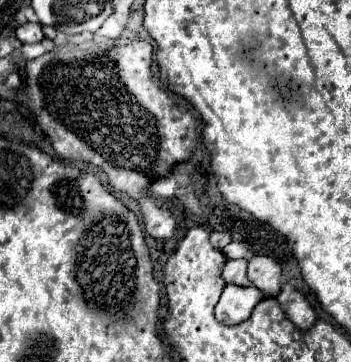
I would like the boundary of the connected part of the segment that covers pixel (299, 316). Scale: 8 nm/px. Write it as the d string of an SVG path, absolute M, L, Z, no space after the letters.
M282 285L280 293L278 293L278 303L282 307L282 311L286 313L286 317L300 329L308 329L314 325L316 321L316 313L312 311L312 307L308 305L306 297L296 291L292 285Z

